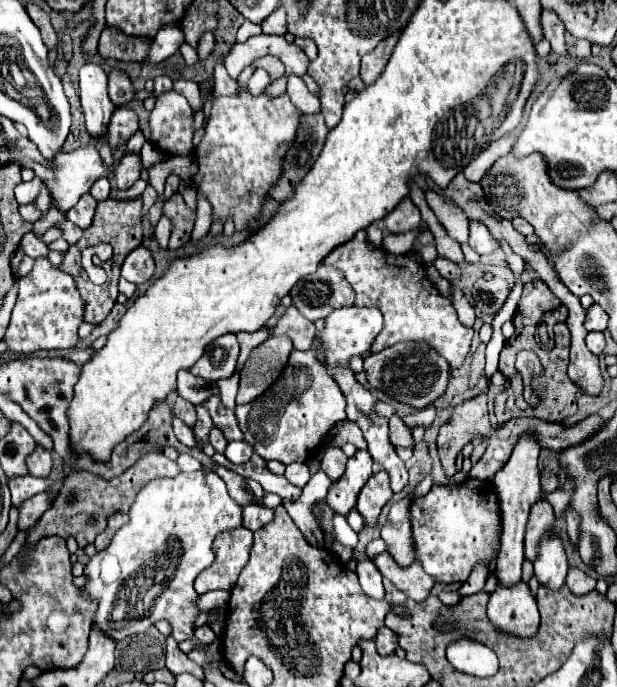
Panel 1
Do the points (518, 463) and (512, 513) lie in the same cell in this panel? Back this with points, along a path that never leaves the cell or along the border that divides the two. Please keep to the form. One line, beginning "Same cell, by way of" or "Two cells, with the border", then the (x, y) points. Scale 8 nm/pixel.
Same cell, by way of (515, 488)

